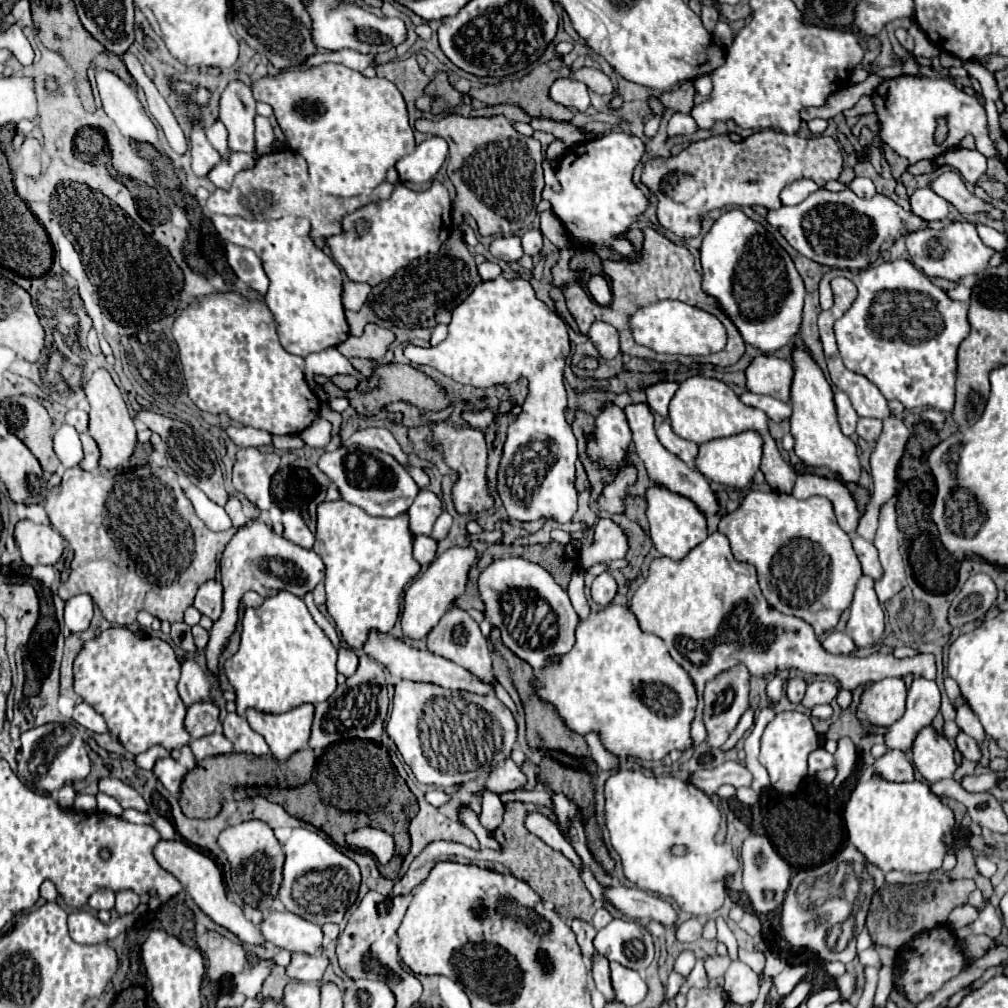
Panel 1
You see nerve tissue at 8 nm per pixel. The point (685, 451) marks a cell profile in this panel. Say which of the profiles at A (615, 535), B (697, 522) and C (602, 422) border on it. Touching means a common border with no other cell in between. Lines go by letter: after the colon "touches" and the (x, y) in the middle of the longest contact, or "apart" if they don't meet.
A: apart
B: apart
C: apart

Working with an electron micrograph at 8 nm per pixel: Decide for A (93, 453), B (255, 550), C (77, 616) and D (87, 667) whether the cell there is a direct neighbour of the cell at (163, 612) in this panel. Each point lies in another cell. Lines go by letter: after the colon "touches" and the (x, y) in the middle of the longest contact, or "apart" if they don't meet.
A: touches (87, 470)
B: touches (229, 540)
C: touches (85, 593)
D: touches (120, 625)

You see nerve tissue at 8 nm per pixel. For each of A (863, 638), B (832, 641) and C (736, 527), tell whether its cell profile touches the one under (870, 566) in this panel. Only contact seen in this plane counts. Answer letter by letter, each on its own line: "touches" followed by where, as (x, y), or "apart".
A: touches (869, 576)
B: apart
C: touches (856, 555)

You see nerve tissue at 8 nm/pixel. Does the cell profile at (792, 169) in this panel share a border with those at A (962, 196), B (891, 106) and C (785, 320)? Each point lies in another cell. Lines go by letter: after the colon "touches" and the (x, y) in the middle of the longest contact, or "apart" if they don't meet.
A: apart
B: apart
C: touches (733, 206)

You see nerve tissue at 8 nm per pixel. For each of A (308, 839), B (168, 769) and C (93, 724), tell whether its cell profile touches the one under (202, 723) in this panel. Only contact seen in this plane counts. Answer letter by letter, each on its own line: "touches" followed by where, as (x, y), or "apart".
A: apart
B: apart
C: apart

